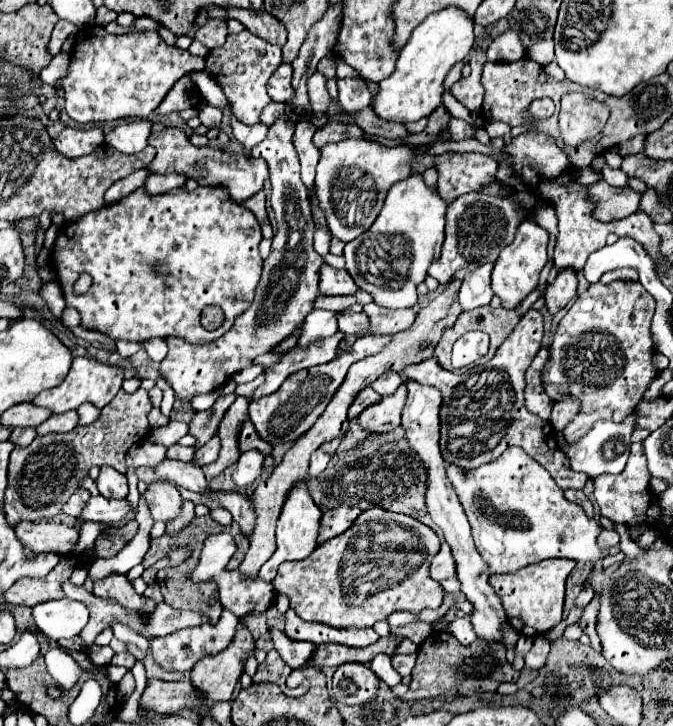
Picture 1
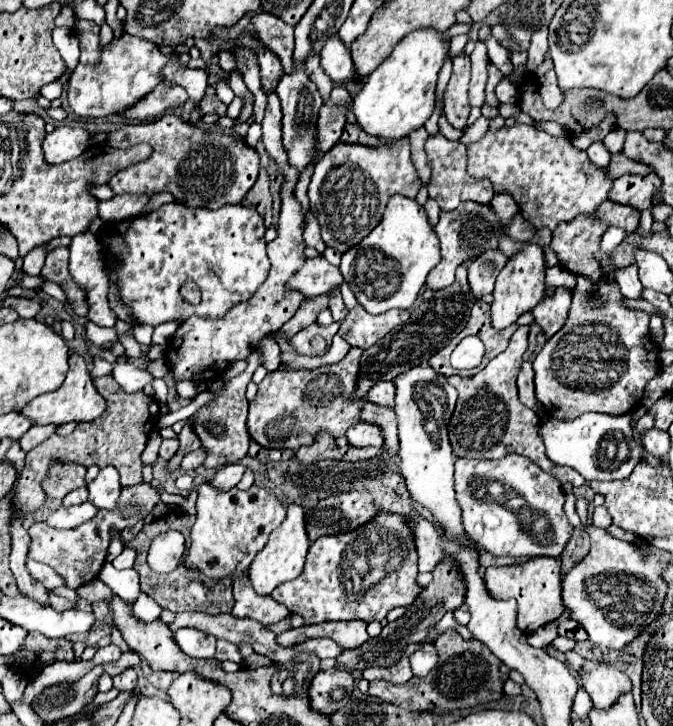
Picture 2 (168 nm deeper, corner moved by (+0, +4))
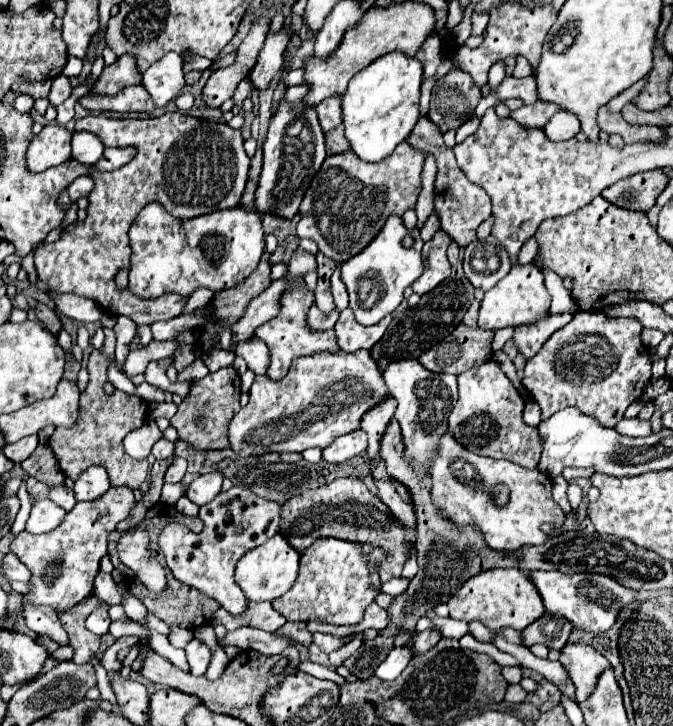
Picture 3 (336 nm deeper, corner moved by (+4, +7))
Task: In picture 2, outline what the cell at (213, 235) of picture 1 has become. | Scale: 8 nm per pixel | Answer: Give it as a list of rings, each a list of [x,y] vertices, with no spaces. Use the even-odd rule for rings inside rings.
[[[174,201],[174,203],[162,205],[158,211],[152,211],[148,215],[142,215],[142,217],[130,217],[130,219],[124,219],[124,221],[104,223],[102,229],[98,231],[98,239],[100,239],[100,245],[102,245],[102,253],[104,253],[104,257],[110,263],[110,269],[116,273],[116,285],[120,289],[120,299],[132,309],[134,321],[138,325],[152,325],[152,327],[156,327],[156,325],[166,323],[166,321],[184,321],[184,319],[188,319],[192,315],[198,315],[198,317],[204,317],[204,319],[222,319],[228,313],[228,309],[232,309],[232,305],[238,305],[240,301],[248,301],[252,297],[252,293],[256,293],[256,289],[266,281],[268,269],[270,269],[270,261],[268,261],[268,255],[266,255],[264,231],[266,231],[264,221],[258,215],[258,211],[252,209],[252,207],[244,207],[244,205],[222,205],[220,209],[208,209],[208,207],[188,207],[188,205],[182,205],[182,203]],[[186,281],[194,281],[200,287],[200,291],[202,291],[202,303],[200,305],[192,305],[192,303],[188,303],[180,295],[180,287]]]

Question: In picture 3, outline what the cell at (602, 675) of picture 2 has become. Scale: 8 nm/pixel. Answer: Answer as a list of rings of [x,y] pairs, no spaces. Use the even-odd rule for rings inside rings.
[[[566,644],[560,652],[560,664],[566,668],[574,688],[576,702],[584,702],[596,686],[598,676],[610,668],[610,662],[590,644]]]

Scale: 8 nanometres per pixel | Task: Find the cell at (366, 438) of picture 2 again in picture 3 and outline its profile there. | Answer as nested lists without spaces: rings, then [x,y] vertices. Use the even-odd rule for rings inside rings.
[[[354,430],[336,438],[326,450],[322,450],[322,460],[328,464],[342,464],[352,460],[354,456],[366,450],[366,434],[364,430]]]

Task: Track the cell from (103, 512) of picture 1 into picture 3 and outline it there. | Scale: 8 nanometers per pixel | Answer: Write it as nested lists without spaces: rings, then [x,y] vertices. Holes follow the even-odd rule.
[[[52,500],[34,502],[32,510],[30,510],[30,518],[26,522],[26,532],[30,532],[30,534],[50,532],[62,522],[64,514],[66,512],[60,506],[56,506]]]

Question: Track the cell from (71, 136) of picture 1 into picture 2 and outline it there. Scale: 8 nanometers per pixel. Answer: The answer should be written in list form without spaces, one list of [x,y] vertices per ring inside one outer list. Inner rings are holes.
[[[60,125],[52,133],[46,135],[42,143],[44,159],[52,165],[70,161],[78,155],[82,155],[90,147],[90,133],[80,127]]]

